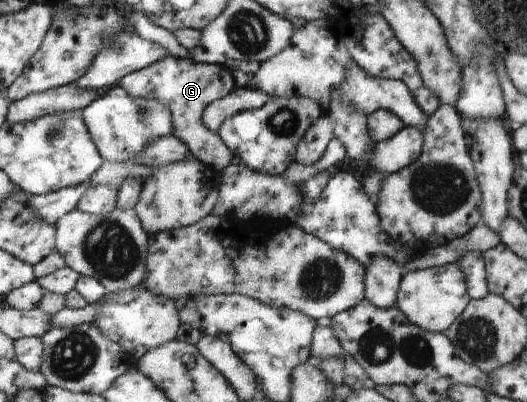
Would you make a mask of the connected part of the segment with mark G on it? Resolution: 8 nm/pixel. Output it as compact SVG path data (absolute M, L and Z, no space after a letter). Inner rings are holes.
M168 56L146 68L124 76L116 87L133 98L154 97L162 102L172 113L174 133L186 143L189 153L197 160L214 168L218 173L232 164L231 148L218 133L209 130L203 122L203 113L216 100L226 97L234 91L232 70L226 65L205 64L190 58Z

